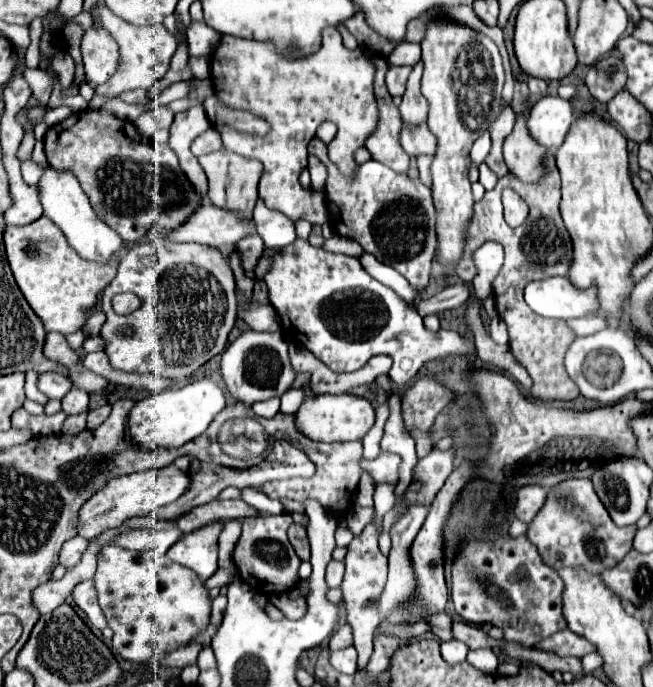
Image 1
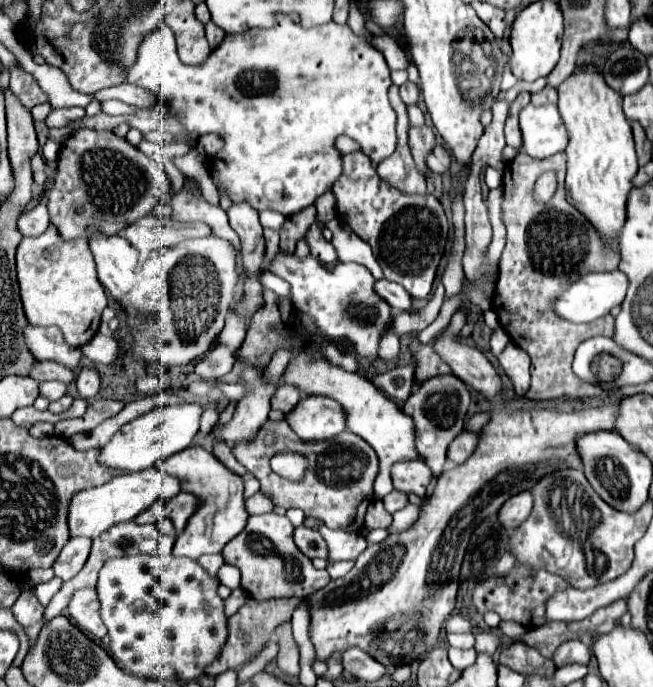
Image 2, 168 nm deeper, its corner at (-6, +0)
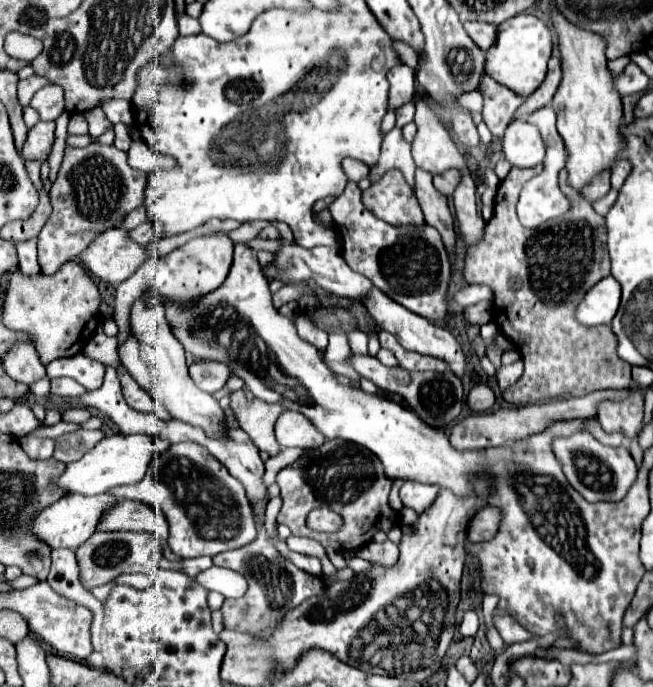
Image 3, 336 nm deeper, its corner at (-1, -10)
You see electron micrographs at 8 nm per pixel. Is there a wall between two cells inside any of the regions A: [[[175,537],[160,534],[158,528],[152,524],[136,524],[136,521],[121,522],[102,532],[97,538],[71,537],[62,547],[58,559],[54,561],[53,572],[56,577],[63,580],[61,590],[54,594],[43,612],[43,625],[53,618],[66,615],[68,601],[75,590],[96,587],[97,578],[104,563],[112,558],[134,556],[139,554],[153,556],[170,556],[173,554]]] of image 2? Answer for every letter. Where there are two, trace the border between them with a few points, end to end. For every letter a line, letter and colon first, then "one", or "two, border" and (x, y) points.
A: two, border (92, 539), (89, 553), (83, 565), (72, 577), (64, 581)

